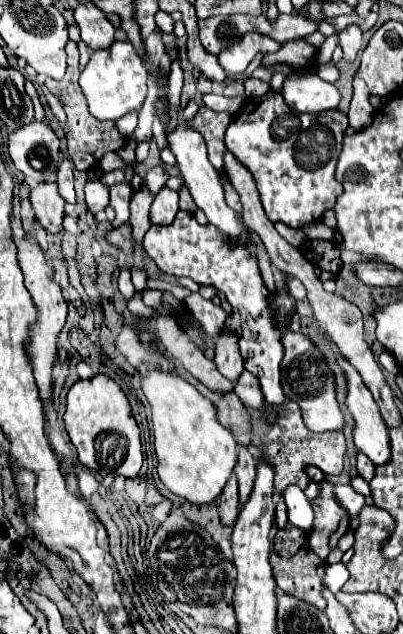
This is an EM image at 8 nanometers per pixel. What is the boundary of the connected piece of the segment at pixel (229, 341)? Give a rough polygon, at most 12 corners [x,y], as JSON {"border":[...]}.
{"border":[[234,331],[218,335],[214,363],[230,381],[244,371]]}

